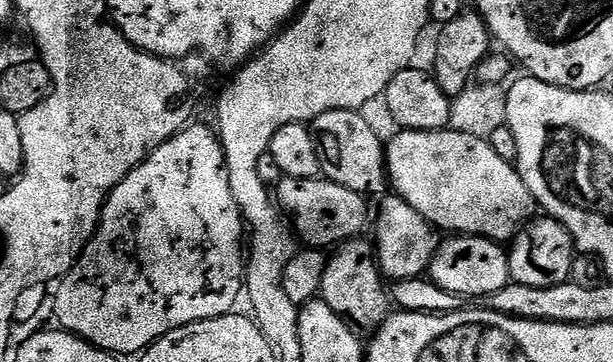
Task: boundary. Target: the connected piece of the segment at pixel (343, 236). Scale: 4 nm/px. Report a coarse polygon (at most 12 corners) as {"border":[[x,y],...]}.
{"border":[[324,176],[282,177],[275,194],[306,247],[358,237],[366,195]]}

